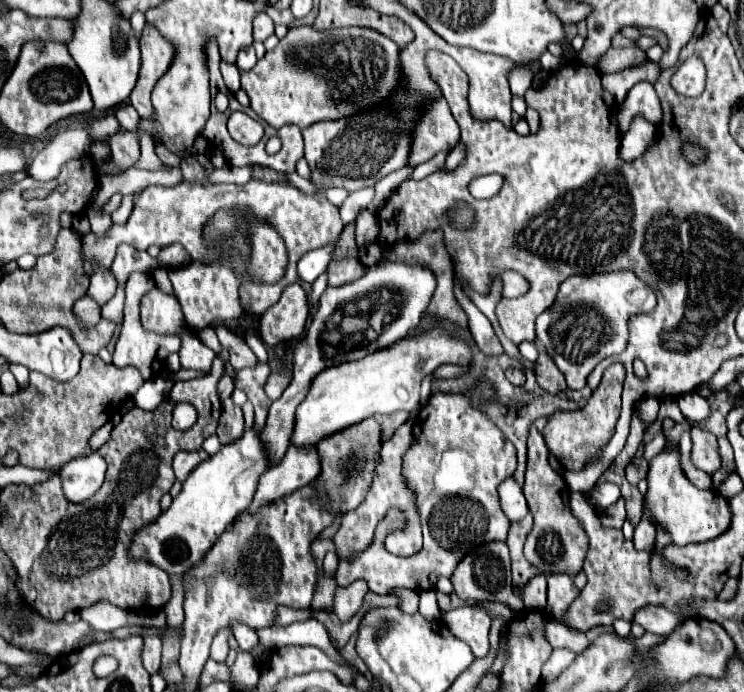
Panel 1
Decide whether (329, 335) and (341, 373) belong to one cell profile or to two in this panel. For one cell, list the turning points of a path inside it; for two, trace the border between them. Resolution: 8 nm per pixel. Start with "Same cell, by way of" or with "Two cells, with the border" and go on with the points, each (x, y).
Two cells, with the border (307, 393), (307, 389), (309, 389), (314, 376), (317, 376), (323, 369), (335, 366), (336, 364), (359, 360), (372, 352), (376, 352)

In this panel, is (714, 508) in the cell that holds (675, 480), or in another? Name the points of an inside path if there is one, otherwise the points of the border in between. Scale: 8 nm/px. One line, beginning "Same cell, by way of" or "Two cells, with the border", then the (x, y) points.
Same cell, by way of (695, 497)

